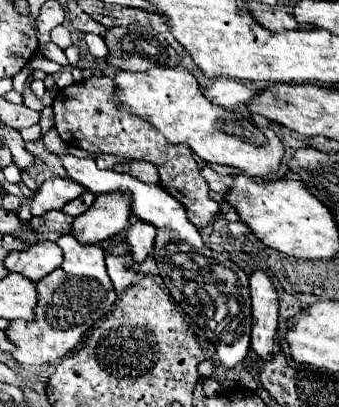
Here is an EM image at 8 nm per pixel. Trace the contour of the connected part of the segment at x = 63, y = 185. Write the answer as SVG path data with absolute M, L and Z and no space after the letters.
M61 177L47 179L31 199L31 215L41 217L51 209L63 209L71 199L79 197L79 193L83 191L85 191L83 185L79 185L73 179L61 179Z

